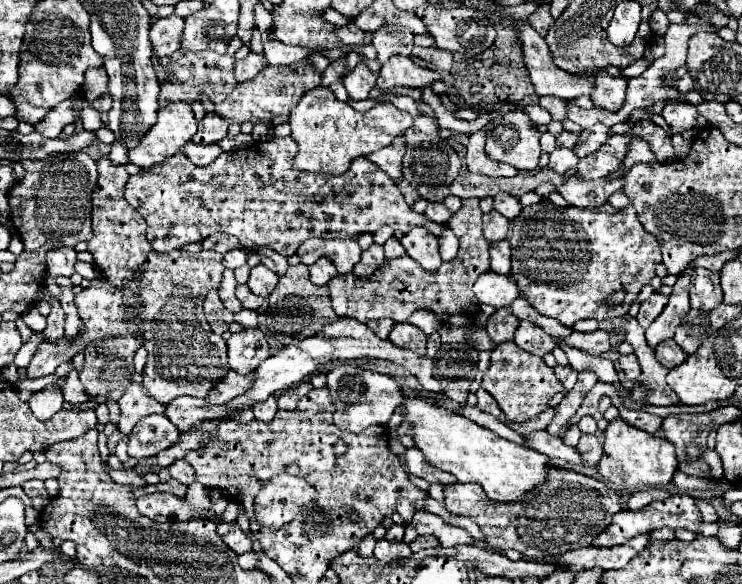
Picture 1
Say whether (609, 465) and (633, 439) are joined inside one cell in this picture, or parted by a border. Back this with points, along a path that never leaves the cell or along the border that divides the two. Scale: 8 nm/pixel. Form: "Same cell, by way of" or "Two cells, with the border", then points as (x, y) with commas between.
Same cell, by way of (618, 452)

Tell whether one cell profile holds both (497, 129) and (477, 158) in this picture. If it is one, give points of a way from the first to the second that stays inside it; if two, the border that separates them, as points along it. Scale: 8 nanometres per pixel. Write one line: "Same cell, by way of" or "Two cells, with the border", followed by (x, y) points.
Two cells, with the border (486, 127), (486, 154), (495, 161), (515, 166), (519, 171)

